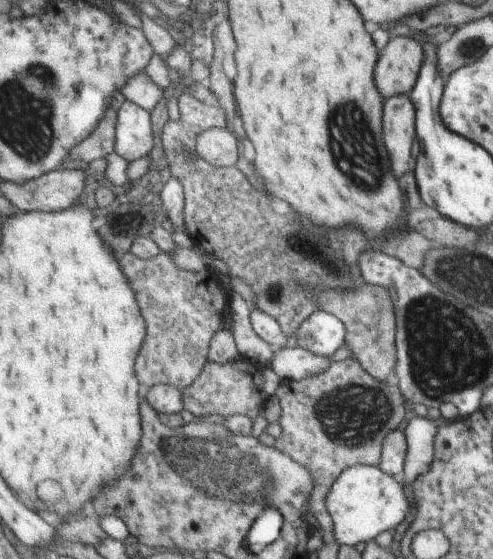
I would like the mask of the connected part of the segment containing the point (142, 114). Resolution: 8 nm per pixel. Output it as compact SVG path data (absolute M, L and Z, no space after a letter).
M125 101L118 110L114 151L128 163L147 156L153 149L151 113L139 104Z

